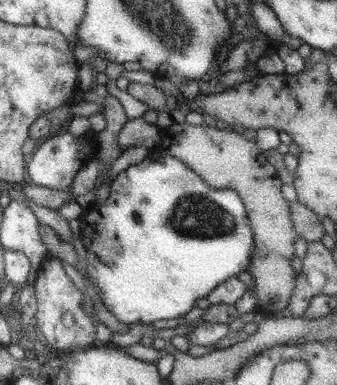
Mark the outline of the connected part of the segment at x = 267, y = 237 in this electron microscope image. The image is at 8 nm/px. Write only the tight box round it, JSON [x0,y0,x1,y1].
[158,122,298,314]

